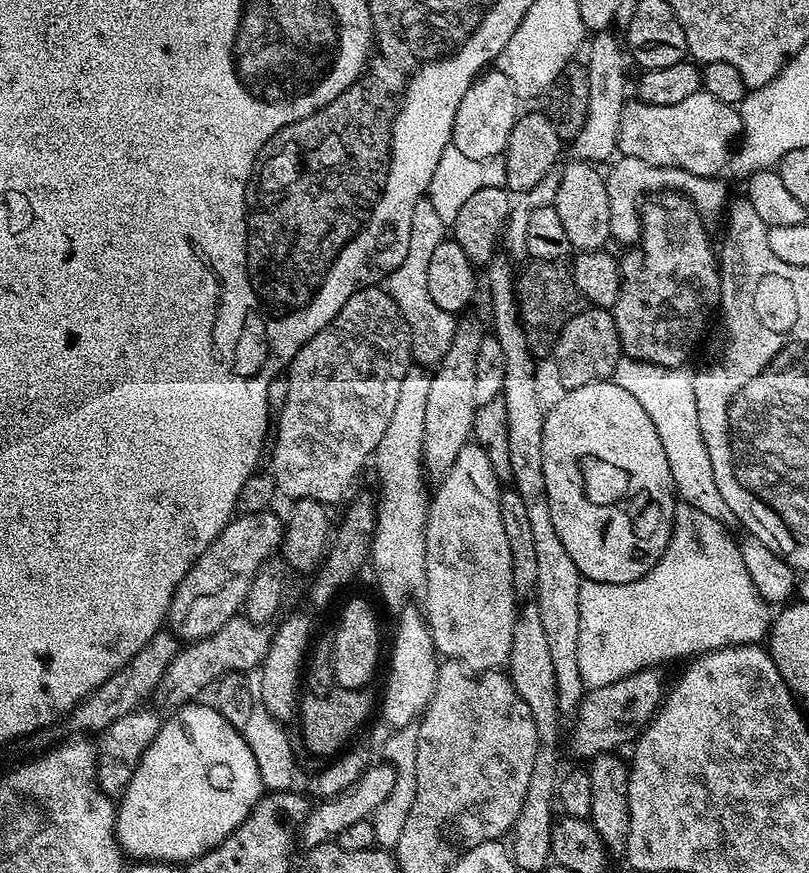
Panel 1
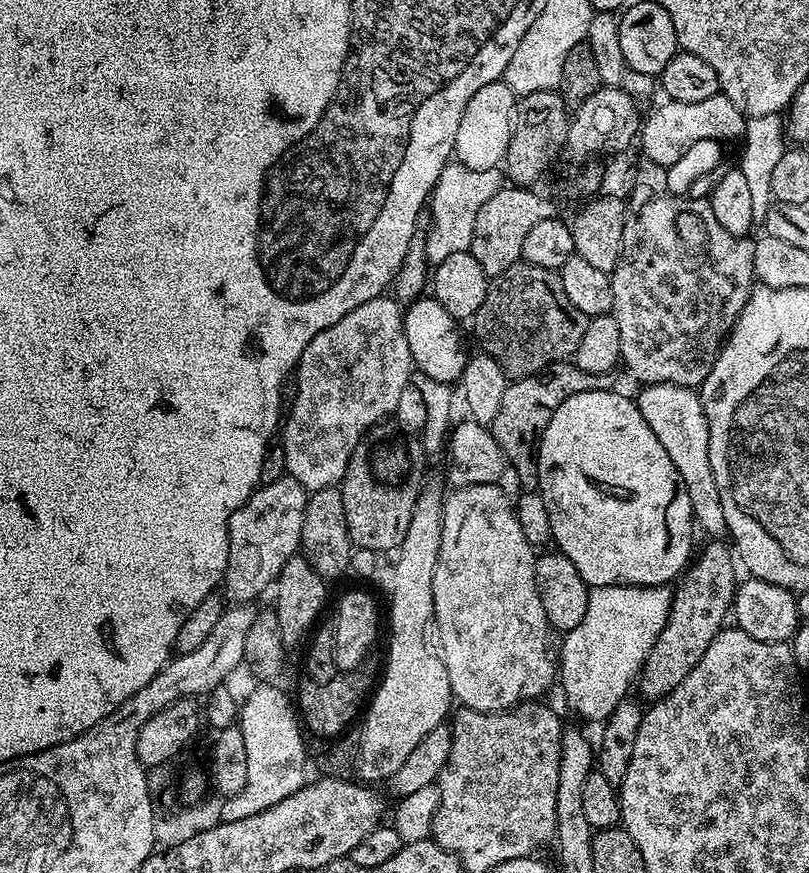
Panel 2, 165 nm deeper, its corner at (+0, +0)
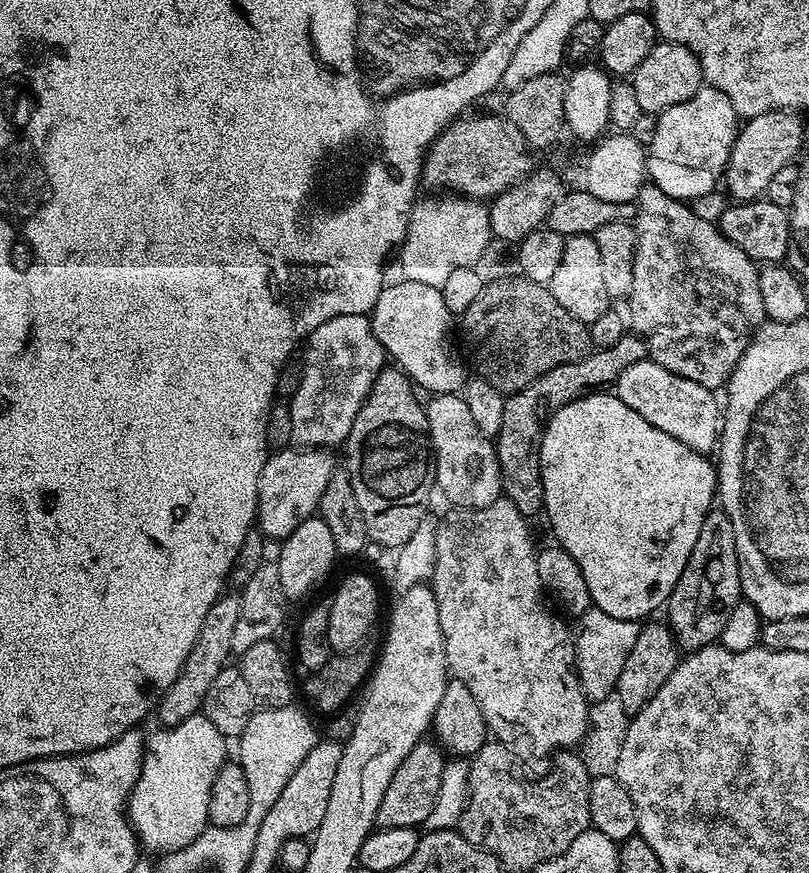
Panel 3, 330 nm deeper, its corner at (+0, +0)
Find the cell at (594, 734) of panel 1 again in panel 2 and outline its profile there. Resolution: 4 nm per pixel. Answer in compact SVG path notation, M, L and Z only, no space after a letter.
M720 538L709 539L708 545L701 552L699 549L695 553L682 579L675 585L666 626L662 634L658 634L650 654L646 654L644 667L640 669L639 695L645 701L648 699L648 702L655 702L670 694L670 690L674 690L674 686L678 686L678 682L682 682L682 678L686 678L686 674L690 674L690 670L702 662L706 646L710 646L720 629L725 627L727 620L724 619L729 619L732 600L736 597L738 575L736 576L733 549L727 543L724 545L724 542Z

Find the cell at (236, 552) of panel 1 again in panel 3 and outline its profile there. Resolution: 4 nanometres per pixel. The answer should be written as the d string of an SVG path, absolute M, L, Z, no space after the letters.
M291 446L280 451L273 451L262 466L262 474L258 478L258 502L256 504L256 520L259 531L263 532L269 541L284 541L294 533L302 522L317 515L322 493L326 491L330 478L338 471L338 464L331 451L322 448L301 448Z

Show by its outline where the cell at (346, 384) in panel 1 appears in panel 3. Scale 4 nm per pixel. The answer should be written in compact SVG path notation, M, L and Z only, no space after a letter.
M342 314L322 322L308 335L303 352L304 373L290 399L293 441L301 448L332 450L335 444L337 447L347 440L358 410L362 410L373 382L386 367L386 353L374 334L371 319L358 314Z

